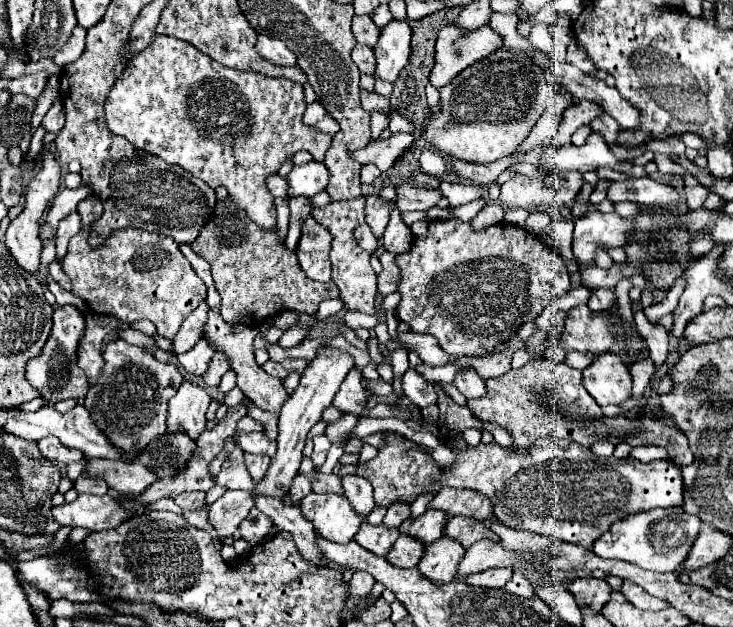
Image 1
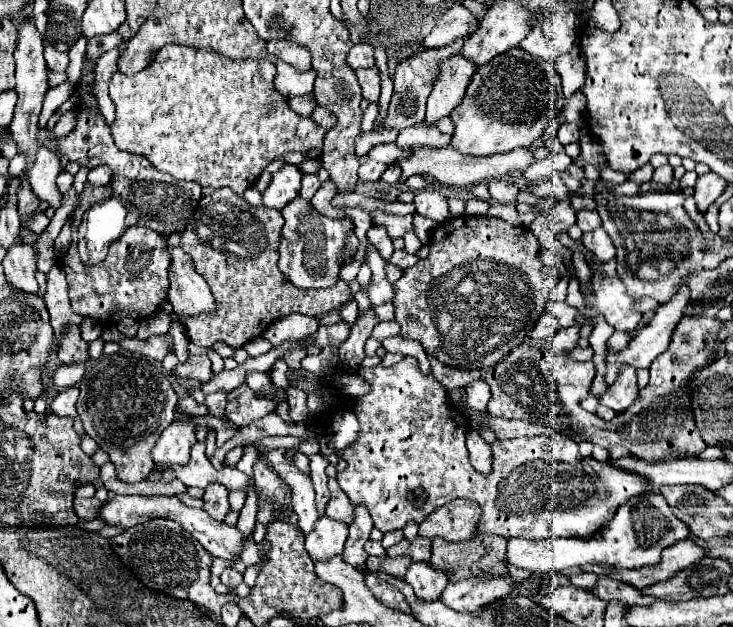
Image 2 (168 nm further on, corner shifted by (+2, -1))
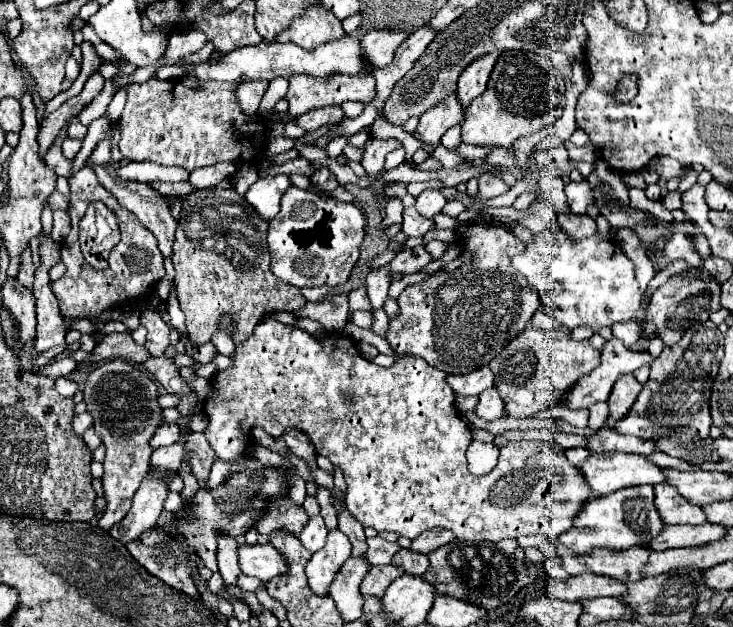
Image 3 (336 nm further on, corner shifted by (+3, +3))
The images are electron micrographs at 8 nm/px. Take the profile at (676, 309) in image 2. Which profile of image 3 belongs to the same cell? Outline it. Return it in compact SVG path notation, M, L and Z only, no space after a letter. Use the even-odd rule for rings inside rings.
M612 338L612 340L606 342L606 346L604 346L604 350L602 350L602 362L600 362L600 366L594 368L588 376L576 380L576 382L572 384L572 388L566 392L566 396L562 396L560 406L568 406L570 410L582 410L582 408L588 410L588 408L590 408L592 404L596 404L596 402L606 402L608 396L610 396L610 390L612 390L612 386L614 386L614 382L616 382L616 378L618 378L620 374L624 374L624 372L634 372L636 368L640 368L640 366L644 366L644 364L650 364L650 362L652 362L652 356L650 356L648 352L630 352L630 350L626 350L626 348L622 346L620 340Z

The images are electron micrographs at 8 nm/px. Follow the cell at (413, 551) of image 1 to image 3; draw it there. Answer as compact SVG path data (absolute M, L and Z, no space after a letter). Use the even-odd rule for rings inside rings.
M388 564L388 566L372 566L362 582L362 596L372 596L376 600L382 600L386 588L404 572L400 572L400 568Z

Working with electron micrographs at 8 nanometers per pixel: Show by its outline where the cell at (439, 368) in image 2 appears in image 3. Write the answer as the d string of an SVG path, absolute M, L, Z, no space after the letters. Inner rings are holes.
M488 366L478 368L476 372L470 372L464 376L448 376L446 380L452 386L452 390L460 396L480 396L480 392L494 386L492 370Z

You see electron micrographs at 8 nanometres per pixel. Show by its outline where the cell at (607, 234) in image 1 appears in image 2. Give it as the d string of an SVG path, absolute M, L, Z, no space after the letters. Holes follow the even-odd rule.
M579 210L577 212L577 226L583 230L583 232L593 232L597 228L603 226L599 214L595 210Z

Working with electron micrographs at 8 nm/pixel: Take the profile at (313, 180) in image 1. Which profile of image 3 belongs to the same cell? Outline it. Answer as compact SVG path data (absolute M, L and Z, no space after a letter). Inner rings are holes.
M284 174L274 178L262 178L248 188L244 198L248 200L250 206L254 206L260 218L272 220L280 212L280 198L288 190L288 186L290 186L290 178Z

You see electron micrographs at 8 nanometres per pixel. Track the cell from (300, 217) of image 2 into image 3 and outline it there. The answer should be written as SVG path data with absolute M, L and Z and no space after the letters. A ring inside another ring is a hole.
M290 186L282 196L282 210L268 226L268 250L272 256L272 272L286 284L296 288L312 286L340 286L348 280L352 266L360 256L360 244L364 238L364 216L352 202L342 202L336 198L322 198L310 190Z

